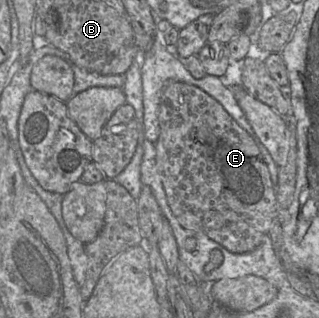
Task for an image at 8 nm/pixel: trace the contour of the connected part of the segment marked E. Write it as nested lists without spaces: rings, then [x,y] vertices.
[[[172,81],[163,89],[159,110],[159,125],[160,133],[155,142],[157,169],[161,176],[168,206],[179,224],[186,229],[204,233],[231,253],[247,253],[257,248],[269,235],[276,217],[280,217],[280,208],[269,169],[263,161],[253,138],[227,113],[217,100],[199,87],[180,81]]]

